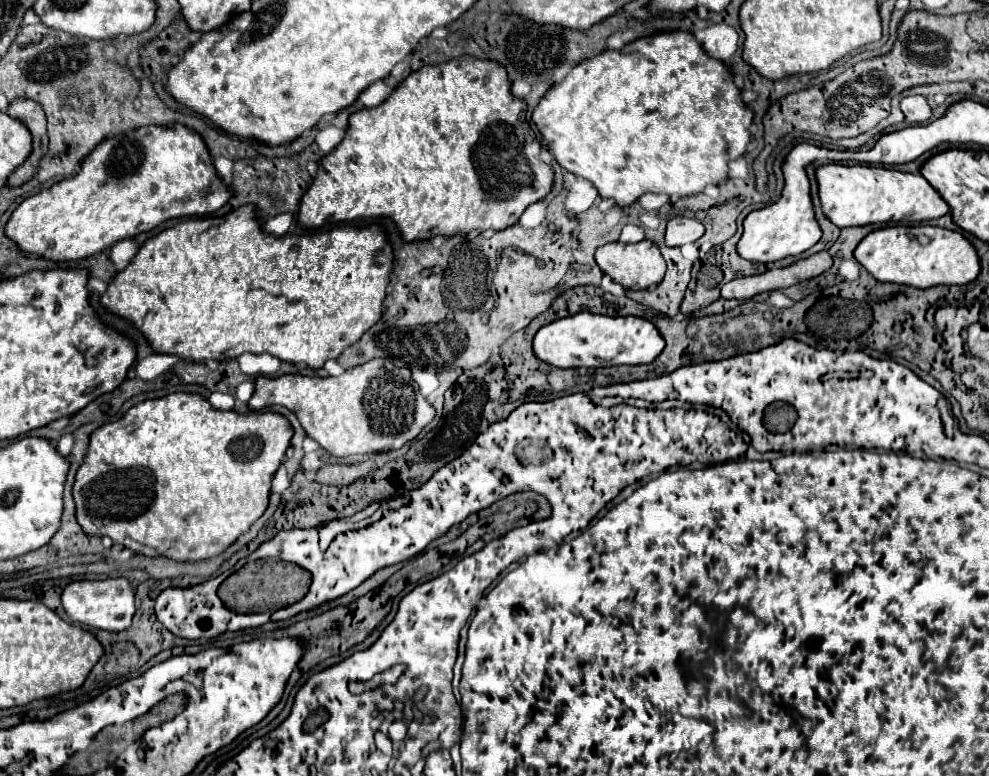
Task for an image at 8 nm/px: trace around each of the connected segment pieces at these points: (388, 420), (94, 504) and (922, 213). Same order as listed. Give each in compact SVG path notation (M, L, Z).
M374 358L366 364L360 364L352 370L346 370L340 376L300 376L300 374L282 374L278 378L258 376L256 378L256 390L250 398L248 406L250 410L262 410L272 404L290 408L306 434L314 438L324 450L328 450L334 456L350 456L350 454L372 454L372 452L384 452L384 450L396 450L402 448L406 442L416 438L422 428L432 422L436 410L432 404L426 402L426 398L420 394L420 388L412 380L412 372L408 368L392 366L388 358Z
M176 392L176 394L168 394L164 398L158 398L158 400L146 400L138 406L130 408L120 420L108 422L108 424L100 426L98 430L92 432L86 460L80 466L80 470L76 474L76 482L74 482L74 502L76 502L78 524L84 528L86 534L110 536L114 542L134 550L136 554L144 554L144 556L164 554L164 556L178 560L178 562L204 560L204 558L218 556L240 534L244 534L268 508L270 482L272 482L276 470L280 468L280 464L284 460L284 454L286 454L290 440L292 440L292 434L294 434L294 430L292 430L288 418L278 414L278 412L246 412L246 414L224 412L224 410L216 410L200 394L190 394L190 392Z
M828 164L816 170L816 180L822 210L840 228L886 222L926 222L950 212L948 202L932 190L922 174L906 174L882 166Z

